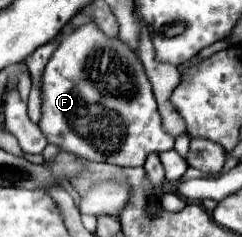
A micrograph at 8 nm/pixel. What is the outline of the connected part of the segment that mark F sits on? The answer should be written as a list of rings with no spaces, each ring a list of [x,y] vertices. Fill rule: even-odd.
[[[96,22],[82,24],[68,36],[58,36],[58,46],[42,74],[42,120],[38,126],[50,144],[56,144],[62,150],[78,154],[86,160],[116,166],[142,166],[146,154],[174,148],[174,138],[162,130],[152,84],[138,54],[120,38],[106,36]]]

